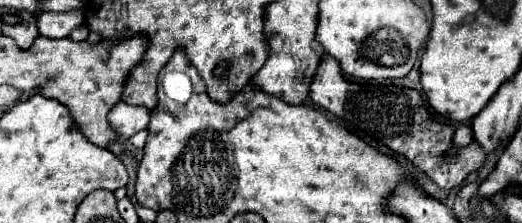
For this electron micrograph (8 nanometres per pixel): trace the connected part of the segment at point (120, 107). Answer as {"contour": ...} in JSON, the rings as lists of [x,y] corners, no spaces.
{"contour":[[[120,102],[112,108],[112,112],[108,112],[108,124],[114,132],[118,132],[118,136],[122,138],[130,138],[140,130],[148,128],[148,118],[150,118],[150,110],[148,108],[140,108],[140,106],[130,106],[126,102]]]}

